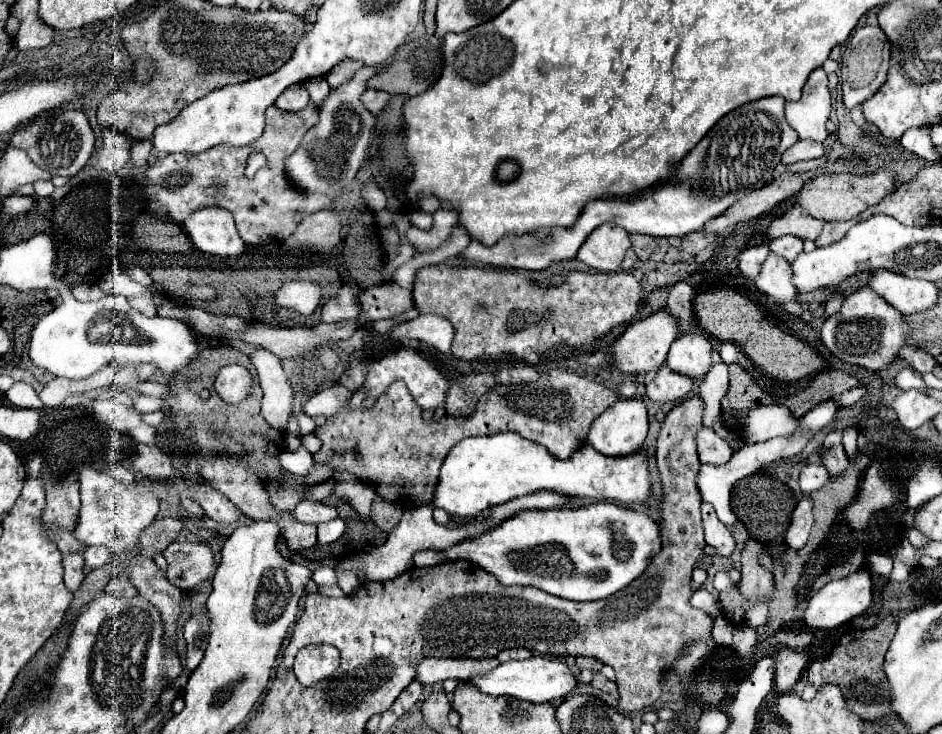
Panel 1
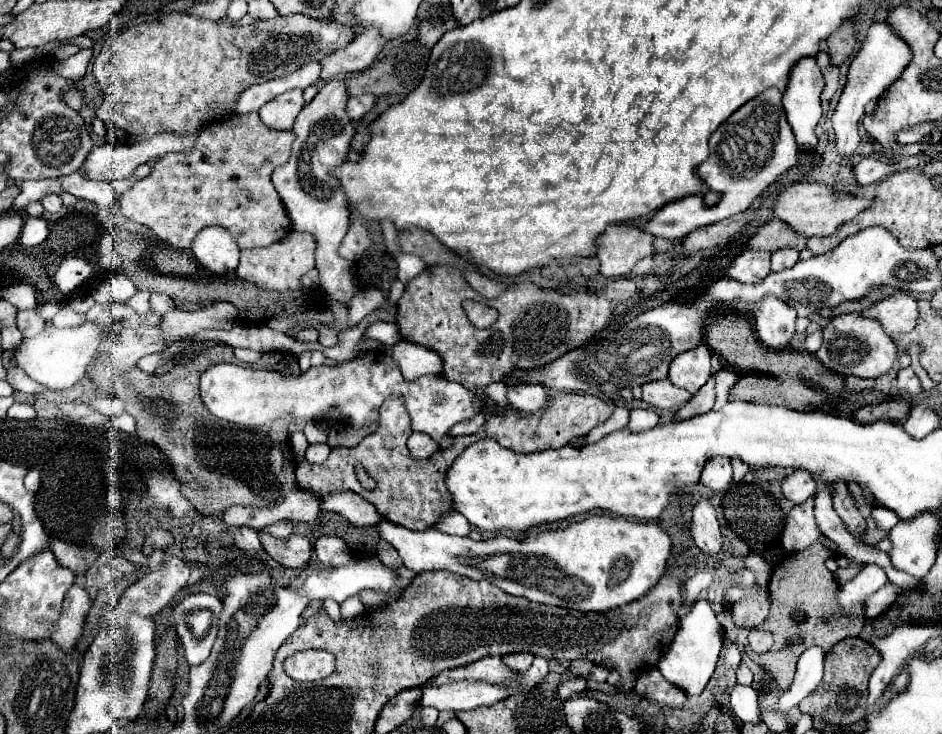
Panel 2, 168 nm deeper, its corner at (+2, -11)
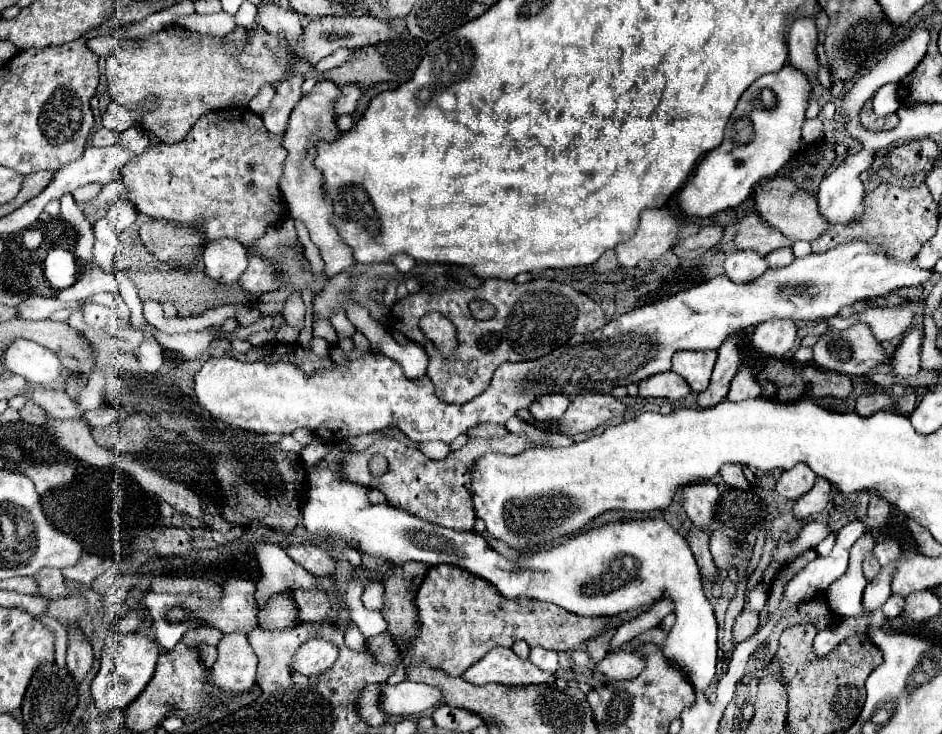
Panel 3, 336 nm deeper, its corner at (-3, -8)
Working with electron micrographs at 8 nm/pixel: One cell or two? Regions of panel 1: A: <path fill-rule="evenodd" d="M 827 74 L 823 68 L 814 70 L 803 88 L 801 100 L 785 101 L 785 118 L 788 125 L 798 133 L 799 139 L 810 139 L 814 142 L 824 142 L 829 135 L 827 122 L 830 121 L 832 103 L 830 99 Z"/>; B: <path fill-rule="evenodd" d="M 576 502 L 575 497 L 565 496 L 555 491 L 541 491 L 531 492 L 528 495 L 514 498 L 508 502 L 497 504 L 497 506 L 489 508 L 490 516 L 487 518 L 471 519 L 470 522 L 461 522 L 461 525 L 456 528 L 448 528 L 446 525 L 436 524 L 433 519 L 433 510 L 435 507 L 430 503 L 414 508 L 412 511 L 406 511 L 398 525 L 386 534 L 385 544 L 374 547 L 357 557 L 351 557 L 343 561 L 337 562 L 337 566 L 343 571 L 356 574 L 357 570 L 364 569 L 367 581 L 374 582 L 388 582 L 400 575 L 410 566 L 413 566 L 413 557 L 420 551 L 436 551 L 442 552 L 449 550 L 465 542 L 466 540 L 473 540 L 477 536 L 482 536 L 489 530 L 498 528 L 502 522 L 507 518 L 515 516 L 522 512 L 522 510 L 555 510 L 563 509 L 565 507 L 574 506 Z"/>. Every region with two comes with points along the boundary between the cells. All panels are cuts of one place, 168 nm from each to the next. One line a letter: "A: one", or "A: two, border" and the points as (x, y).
A: one
B: one

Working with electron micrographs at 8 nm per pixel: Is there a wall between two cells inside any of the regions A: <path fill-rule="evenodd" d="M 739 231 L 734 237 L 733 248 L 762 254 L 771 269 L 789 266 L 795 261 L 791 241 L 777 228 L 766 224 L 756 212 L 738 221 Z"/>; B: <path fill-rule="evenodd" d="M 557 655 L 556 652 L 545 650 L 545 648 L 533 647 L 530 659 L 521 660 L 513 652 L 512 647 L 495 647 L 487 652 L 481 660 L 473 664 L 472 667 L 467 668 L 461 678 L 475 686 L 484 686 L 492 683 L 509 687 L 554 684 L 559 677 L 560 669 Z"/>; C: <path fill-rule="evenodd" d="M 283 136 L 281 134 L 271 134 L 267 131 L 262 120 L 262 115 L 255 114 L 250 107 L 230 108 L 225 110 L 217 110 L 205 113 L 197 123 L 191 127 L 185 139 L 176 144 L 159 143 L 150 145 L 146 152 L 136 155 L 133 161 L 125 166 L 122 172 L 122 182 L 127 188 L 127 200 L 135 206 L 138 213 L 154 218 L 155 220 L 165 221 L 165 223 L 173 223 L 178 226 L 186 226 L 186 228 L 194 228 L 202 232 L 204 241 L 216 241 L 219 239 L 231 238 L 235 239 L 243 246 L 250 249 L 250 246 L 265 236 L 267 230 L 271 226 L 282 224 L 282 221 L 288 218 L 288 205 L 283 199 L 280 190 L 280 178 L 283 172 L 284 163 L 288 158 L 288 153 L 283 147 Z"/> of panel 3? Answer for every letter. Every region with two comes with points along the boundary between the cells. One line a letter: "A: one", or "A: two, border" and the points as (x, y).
A: two, border (790, 246), (779, 247), (764, 257)
B: two, border (529, 660), (547, 671), (558, 672)
C: one

